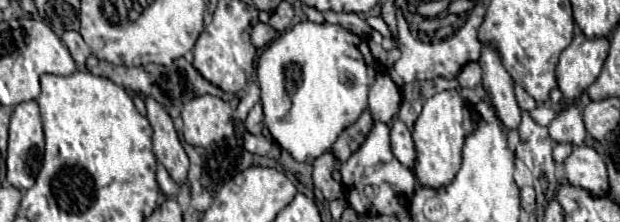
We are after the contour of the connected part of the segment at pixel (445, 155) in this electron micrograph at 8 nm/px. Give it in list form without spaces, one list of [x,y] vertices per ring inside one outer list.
[[[456,89],[436,93],[430,97],[424,107],[420,117],[416,119],[412,139],[416,145],[416,165],[414,173],[420,185],[440,189],[452,183],[456,177],[460,163],[462,163],[462,145],[464,139],[476,129],[476,121],[472,115],[472,107],[460,97]]]

